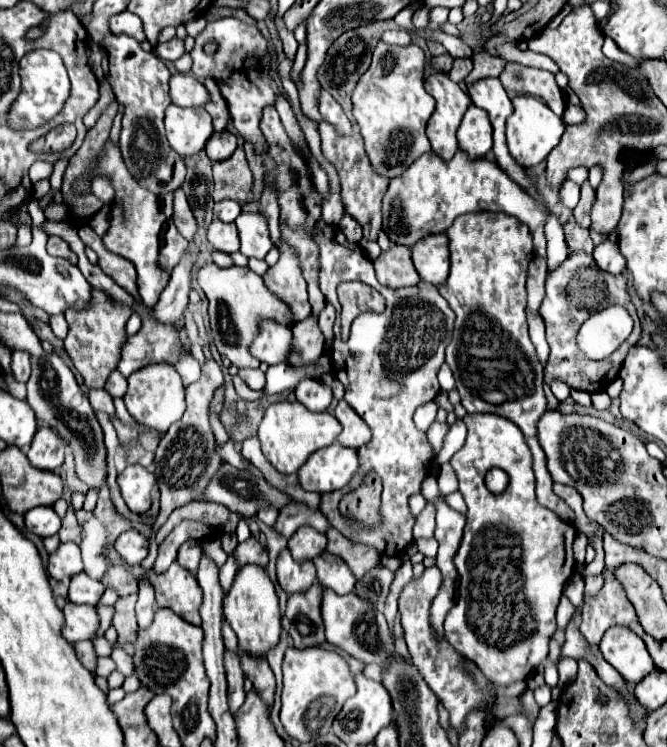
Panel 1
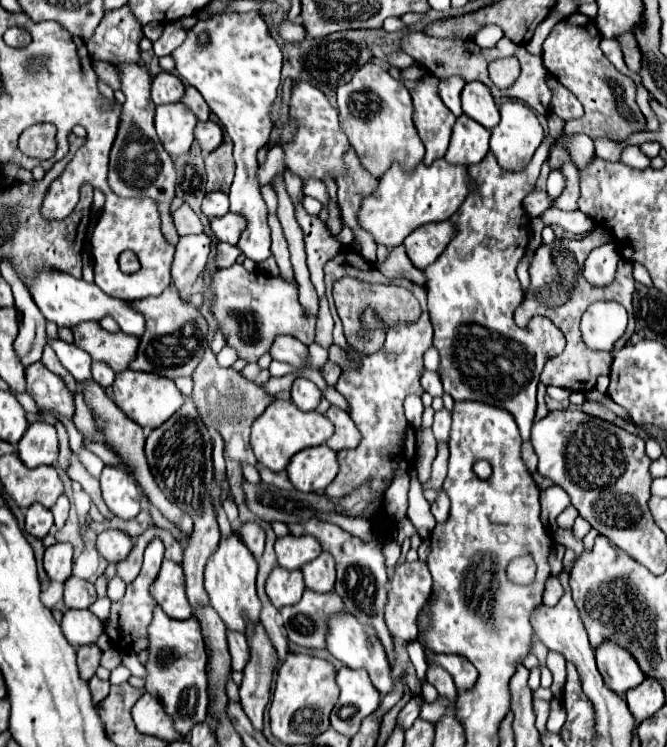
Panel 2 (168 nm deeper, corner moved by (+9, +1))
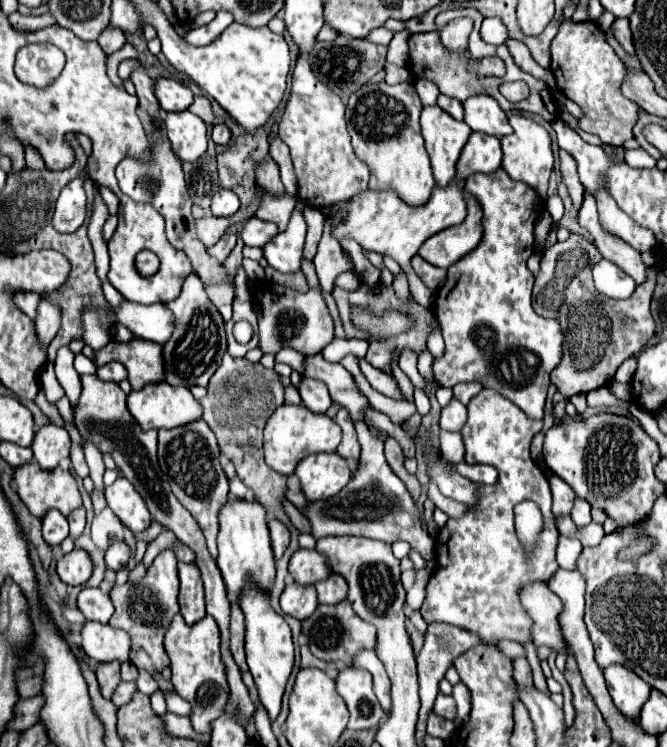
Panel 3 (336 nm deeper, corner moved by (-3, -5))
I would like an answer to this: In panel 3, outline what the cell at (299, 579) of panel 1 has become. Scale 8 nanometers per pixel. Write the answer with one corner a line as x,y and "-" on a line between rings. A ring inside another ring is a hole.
290,581
280,597
280,605
282,605
282,611
288,613
290,617
298,619
298,621
304,621
308,619
316,607
318,607
318,599
316,599
316,589
310,585
310,587
302,587
294,581

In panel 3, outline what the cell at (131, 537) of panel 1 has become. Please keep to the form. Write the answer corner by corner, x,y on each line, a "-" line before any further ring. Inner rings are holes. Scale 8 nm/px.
116,541
106,551
106,567
112,571
120,571
128,565
130,559
130,547
124,541

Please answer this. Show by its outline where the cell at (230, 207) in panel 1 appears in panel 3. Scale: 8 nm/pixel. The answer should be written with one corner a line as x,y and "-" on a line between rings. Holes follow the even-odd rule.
220,189
212,197
212,215
216,215
216,217
230,217
238,209
240,209
240,199
228,189

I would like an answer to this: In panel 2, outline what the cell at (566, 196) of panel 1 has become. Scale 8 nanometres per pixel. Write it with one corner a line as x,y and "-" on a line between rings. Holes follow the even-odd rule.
532,191
526,199
524,199
524,209
530,217
538,217
544,209
552,207
554,199
548,197
544,191

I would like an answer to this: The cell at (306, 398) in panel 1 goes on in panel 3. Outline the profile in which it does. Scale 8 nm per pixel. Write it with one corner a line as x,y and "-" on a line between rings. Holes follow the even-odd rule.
302,379
298,385
300,397
304,407
308,407
314,413
326,413
326,409
332,405
332,399
328,395
328,389
324,383
316,381
316,379

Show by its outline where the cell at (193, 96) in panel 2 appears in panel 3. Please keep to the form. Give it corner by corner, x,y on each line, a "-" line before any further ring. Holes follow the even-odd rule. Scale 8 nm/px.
196,97
194,101
192,101
192,105
188,107
188,111
192,111
194,115
198,115
206,125
212,125
212,121
214,121
214,113
212,113
212,105
210,105
210,101
208,101
208,97

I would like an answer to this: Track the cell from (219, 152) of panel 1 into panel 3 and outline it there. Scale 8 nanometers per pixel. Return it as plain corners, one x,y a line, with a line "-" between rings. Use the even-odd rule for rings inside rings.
214,125
212,139
216,145
228,145
230,143
230,129
226,125

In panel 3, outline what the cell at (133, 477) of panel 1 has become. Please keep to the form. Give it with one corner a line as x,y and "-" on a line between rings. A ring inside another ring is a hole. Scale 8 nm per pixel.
118,477
110,487
106,487
106,503
134,535
148,529
152,521
148,507
126,477

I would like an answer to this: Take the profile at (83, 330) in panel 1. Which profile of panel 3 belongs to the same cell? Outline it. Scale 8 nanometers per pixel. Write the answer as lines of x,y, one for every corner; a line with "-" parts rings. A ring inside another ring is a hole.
132,339
128,343
110,341
106,347
96,351
94,363
98,367
106,361
124,363
128,369
128,381
138,391
148,383
164,381
164,359
160,351
162,345
144,339

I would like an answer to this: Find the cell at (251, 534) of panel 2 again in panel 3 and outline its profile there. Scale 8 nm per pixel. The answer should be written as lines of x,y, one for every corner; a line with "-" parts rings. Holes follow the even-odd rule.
278,519
268,521
268,527
270,527
270,537
272,537
274,557
280,559
284,555
284,551
288,549
288,545
290,545
290,529
284,523
280,523

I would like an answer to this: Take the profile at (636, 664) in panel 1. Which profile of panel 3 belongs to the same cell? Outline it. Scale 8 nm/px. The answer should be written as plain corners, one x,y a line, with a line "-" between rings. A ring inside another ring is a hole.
622,665
606,667
604,679
618,711
630,719
638,719
642,705
648,701
650,685

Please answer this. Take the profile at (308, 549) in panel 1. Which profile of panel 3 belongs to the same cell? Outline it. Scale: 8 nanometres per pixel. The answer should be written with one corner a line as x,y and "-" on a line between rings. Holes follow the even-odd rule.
298,549
292,555
288,571
292,579
304,587
318,583
320,579
328,579
328,575
332,573
328,567
328,559
322,553
308,549

